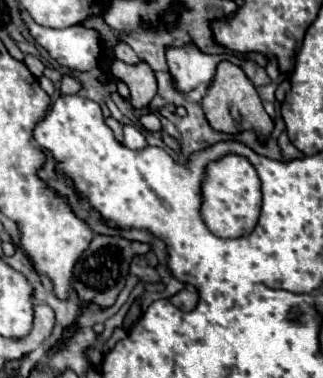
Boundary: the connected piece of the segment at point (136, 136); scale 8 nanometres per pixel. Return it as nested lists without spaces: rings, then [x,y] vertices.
[[[134,125],[124,127],[124,137],[126,137],[126,147],[128,149],[144,149],[146,147],[144,135]]]

